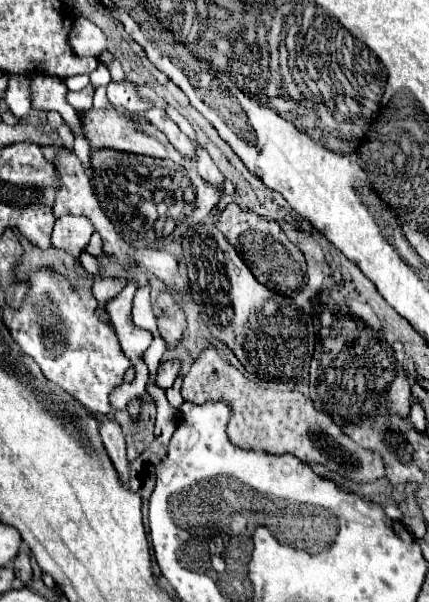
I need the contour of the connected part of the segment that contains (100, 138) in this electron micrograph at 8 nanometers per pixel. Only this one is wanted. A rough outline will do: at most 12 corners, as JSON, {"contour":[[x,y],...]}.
{"contour":[[114,109],[82,113],[92,149],[192,163],[146,121]]}

